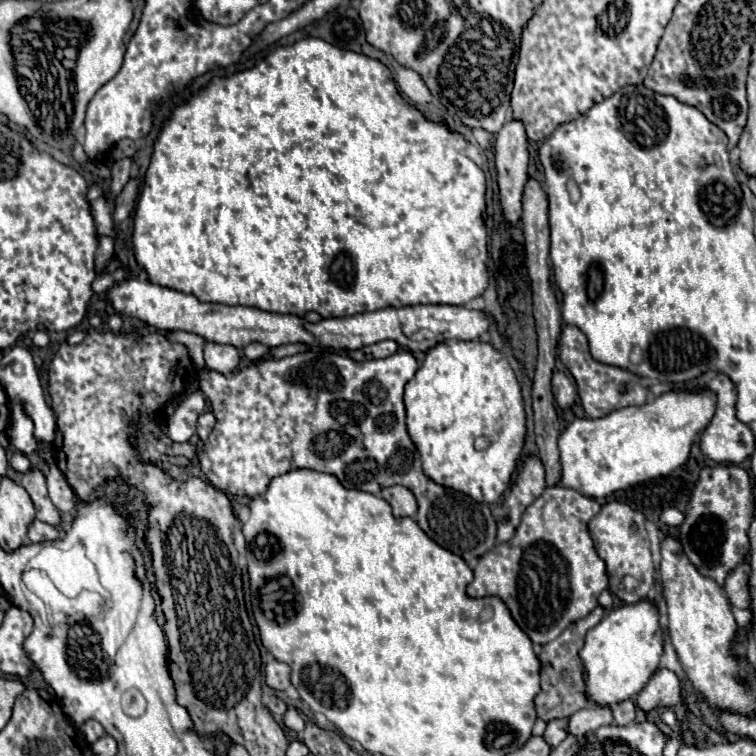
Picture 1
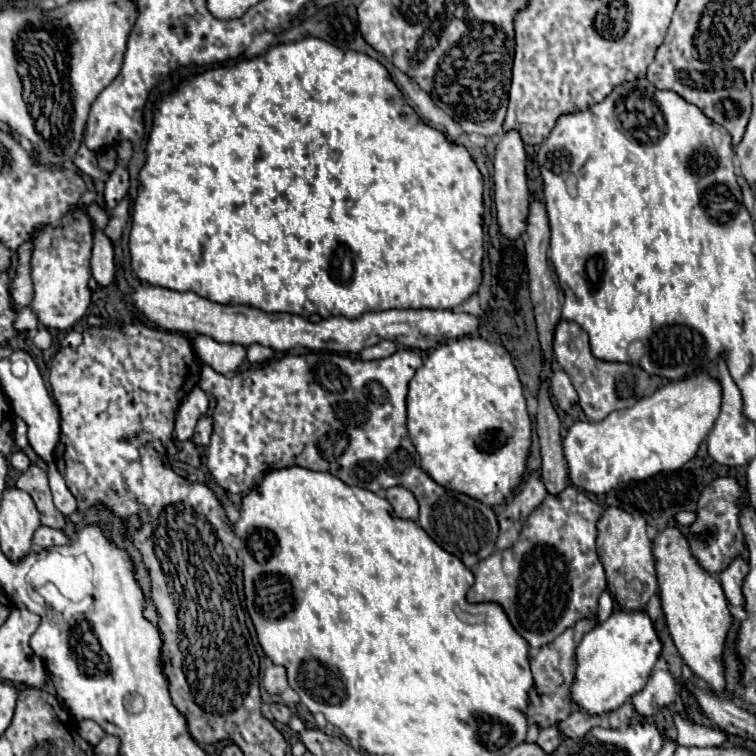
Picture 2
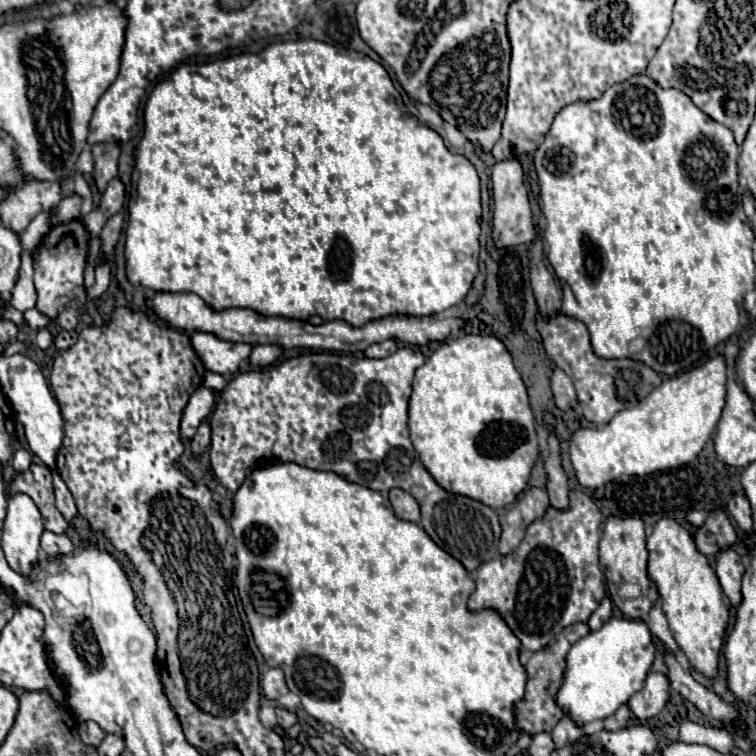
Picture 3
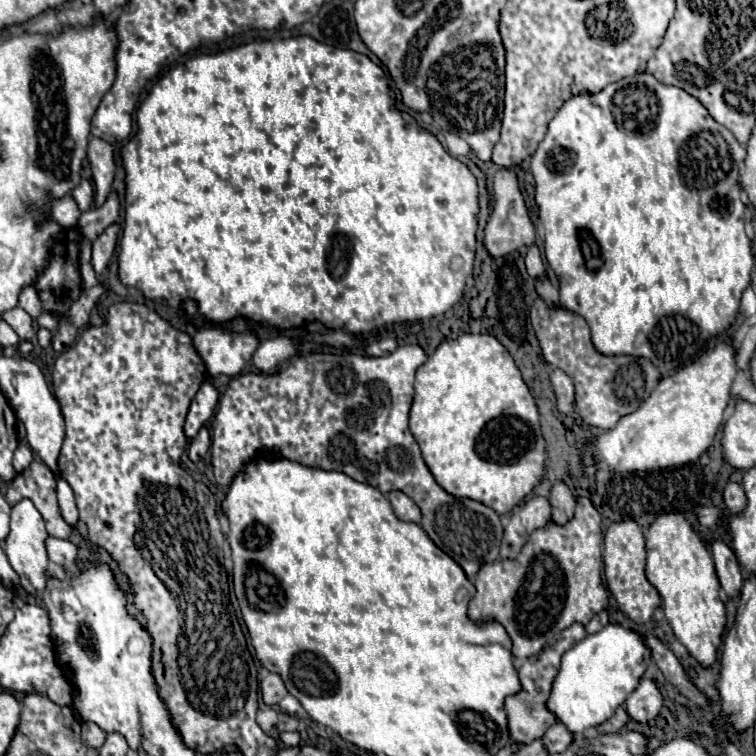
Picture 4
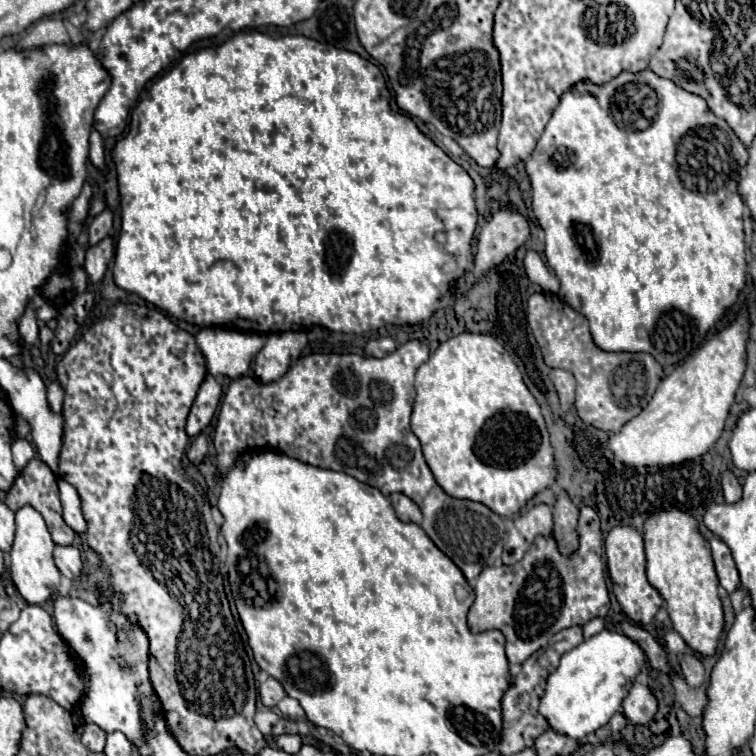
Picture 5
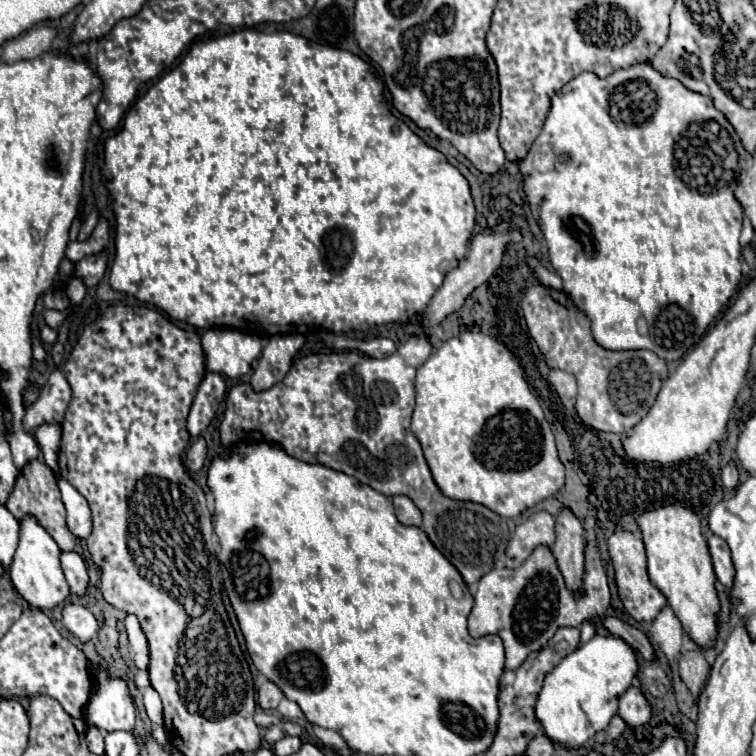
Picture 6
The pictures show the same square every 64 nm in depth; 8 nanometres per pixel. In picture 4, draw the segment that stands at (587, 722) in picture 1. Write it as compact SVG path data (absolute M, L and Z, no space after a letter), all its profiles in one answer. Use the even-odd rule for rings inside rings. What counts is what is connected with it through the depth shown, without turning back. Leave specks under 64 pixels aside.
M556 722L552 728L548 728L542 742L548 746L548 752L554 754L554 744L570 744L572 738L574 738L574 734L568 732L568 728L564 728L564 724Z

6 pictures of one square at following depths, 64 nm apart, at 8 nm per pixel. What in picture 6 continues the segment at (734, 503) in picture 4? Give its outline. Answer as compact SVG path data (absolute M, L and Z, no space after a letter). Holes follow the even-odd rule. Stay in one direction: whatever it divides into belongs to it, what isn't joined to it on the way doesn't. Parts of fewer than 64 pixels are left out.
M726 464L722 470L722 484L728 490L728 494L734 494L738 488L738 470L734 464Z

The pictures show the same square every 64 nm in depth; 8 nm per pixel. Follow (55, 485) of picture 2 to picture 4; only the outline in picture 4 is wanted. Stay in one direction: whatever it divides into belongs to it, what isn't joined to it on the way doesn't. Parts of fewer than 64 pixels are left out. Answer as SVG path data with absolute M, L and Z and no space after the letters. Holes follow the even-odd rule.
M58 478L58 504L60 504L60 512L62 512L62 518L70 524L70 526L76 526L78 522L78 508L76 508L76 500L74 500L74 494L72 494L72 488L68 486L66 480Z

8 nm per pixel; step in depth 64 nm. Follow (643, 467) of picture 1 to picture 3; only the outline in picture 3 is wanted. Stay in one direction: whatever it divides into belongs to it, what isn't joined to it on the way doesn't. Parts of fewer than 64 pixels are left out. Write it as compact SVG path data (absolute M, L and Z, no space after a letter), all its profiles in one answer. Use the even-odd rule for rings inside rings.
M716 356L706 364L692 367L684 371L684 374L664 378L664 382L658 388L654 388L644 400L640 400L640 404L616 412L616 416L608 424L598 428L578 428L572 432L570 460L576 472L576 480L584 488L598 490L622 474L646 476L658 470L680 468L684 464L689 464L700 454L700 450L716 430L720 412L724 408L724 396L726 396L726 364L722 356Z

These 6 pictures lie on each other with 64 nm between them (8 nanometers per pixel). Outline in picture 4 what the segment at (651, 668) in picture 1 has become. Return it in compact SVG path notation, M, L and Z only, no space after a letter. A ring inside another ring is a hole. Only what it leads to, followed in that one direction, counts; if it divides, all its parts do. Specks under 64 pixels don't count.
M606 624L600 632L588 634L562 656L560 672L552 684L548 710L574 734L606 722L636 688L650 658L644 636L620 624Z

